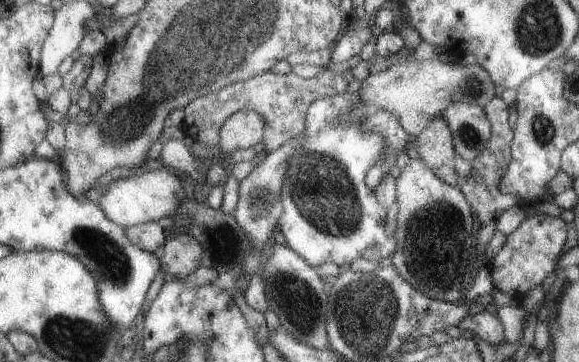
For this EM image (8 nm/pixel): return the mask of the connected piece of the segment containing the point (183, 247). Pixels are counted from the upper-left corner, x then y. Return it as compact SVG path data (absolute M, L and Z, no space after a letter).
M189 234L173 236L161 248L159 257L162 270L176 277L189 276L203 267L204 247Z

